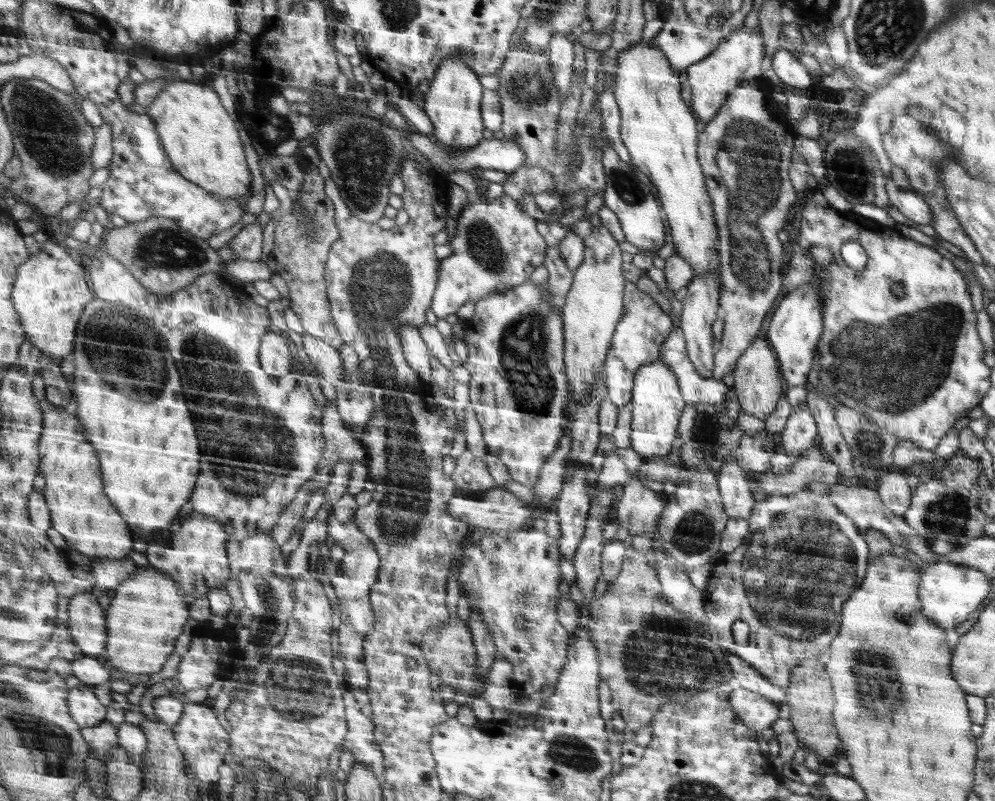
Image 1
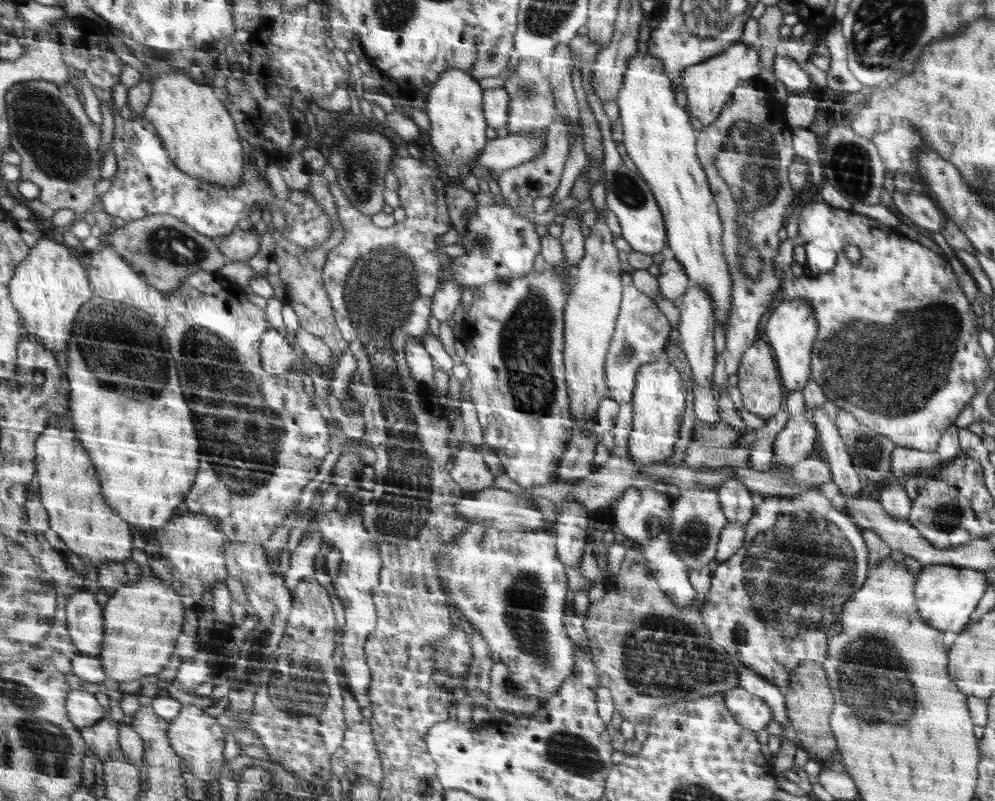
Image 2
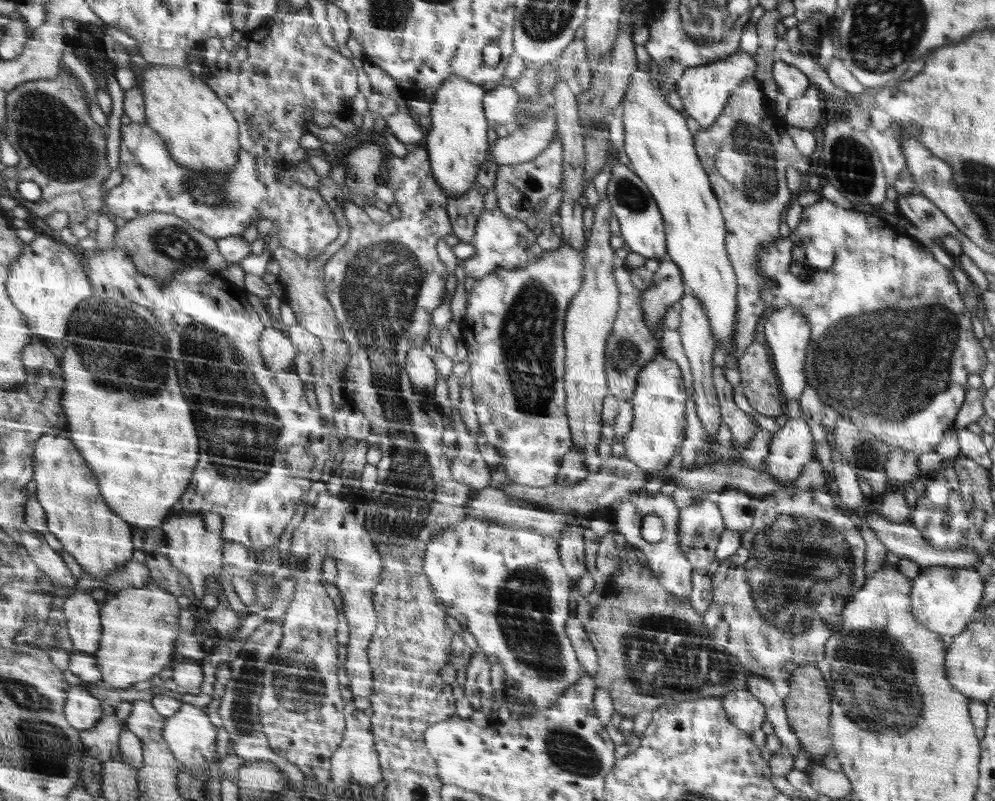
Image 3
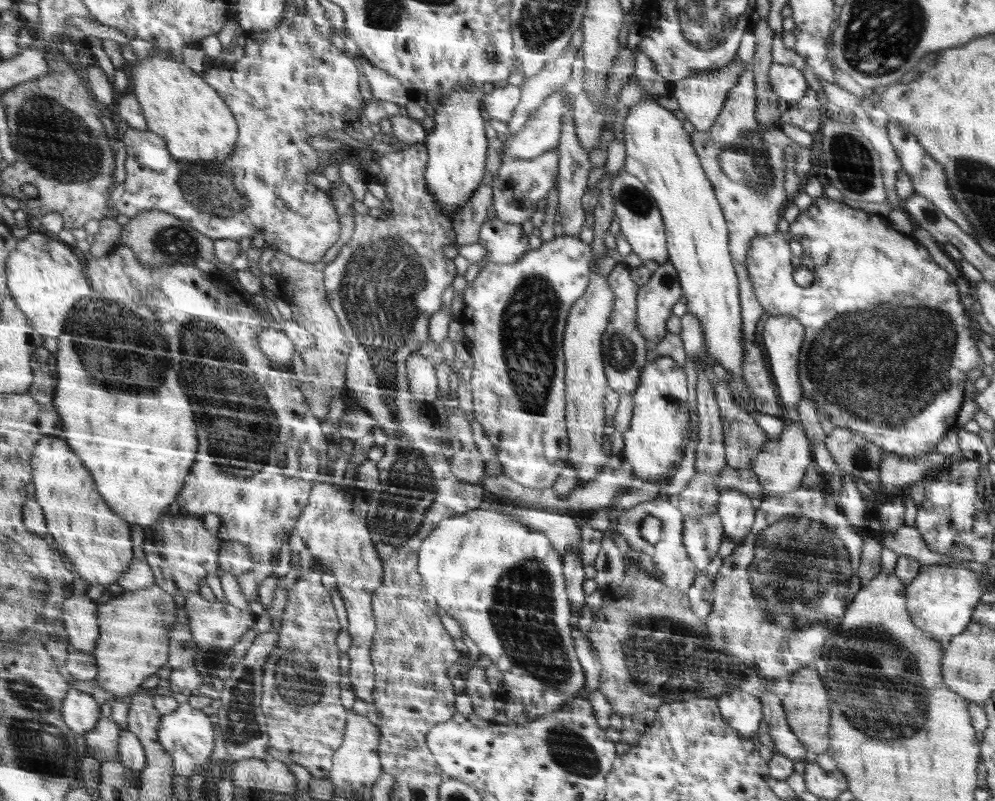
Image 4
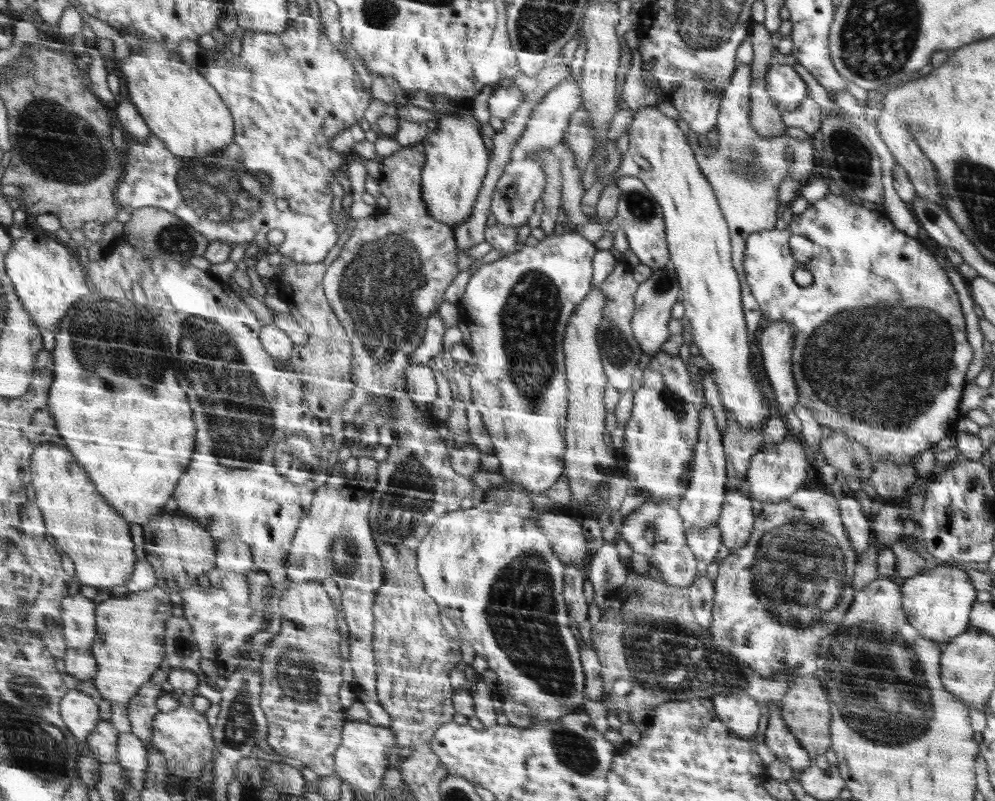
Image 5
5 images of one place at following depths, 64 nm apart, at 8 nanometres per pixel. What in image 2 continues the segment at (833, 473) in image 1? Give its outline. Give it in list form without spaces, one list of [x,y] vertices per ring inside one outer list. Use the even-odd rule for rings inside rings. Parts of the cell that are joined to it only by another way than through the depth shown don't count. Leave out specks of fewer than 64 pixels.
[[[813,450],[805,460],[801,462],[795,462],[789,470],[769,470],[769,472],[755,472],[755,470],[749,470],[749,468],[719,468],[719,470],[709,470],[709,468],[699,468],[699,470],[693,470],[689,466],[685,466],[683,462],[679,466],[675,464],[629,464],[627,460],[619,458],[619,456],[613,456],[609,454],[607,462],[601,464],[599,468],[595,468],[591,474],[587,474],[585,478],[579,478],[577,484],[571,484],[571,482],[559,482],[559,486],[539,486],[539,488],[529,488],[527,490],[527,496],[531,498],[547,498],[547,500],[553,500],[559,510],[561,510],[561,504],[563,500],[573,494],[579,498],[579,502],[589,510],[589,512],[595,512],[597,508],[603,508],[603,506],[613,506],[621,496],[623,492],[629,488],[629,486],[641,486],[641,488],[653,488],[657,482],[663,482],[665,486],[667,484],[673,484],[677,490],[679,488],[719,488],[721,482],[727,478],[727,476],[737,476],[751,492],[759,492],[761,496],[795,496],[795,494],[803,494],[807,490],[815,490],[819,484],[825,484],[825,482],[833,482],[833,476],[831,476],[831,468],[829,464],[825,462],[823,454],[819,450]]]

